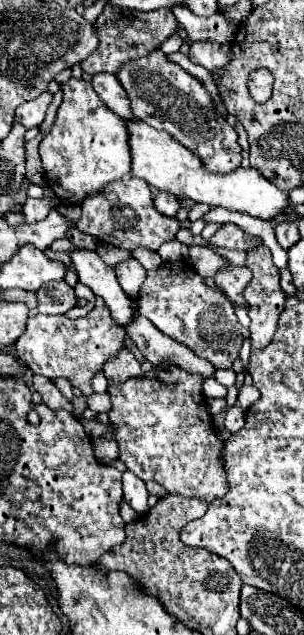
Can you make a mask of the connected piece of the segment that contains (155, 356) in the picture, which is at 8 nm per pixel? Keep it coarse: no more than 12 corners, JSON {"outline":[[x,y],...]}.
{"outline":[[136,299],[134,319],[124,329],[152,365],[168,361],[204,379],[214,367],[182,343],[166,337]]}

